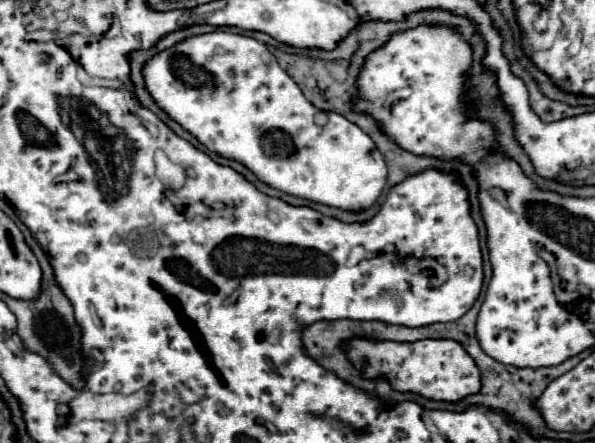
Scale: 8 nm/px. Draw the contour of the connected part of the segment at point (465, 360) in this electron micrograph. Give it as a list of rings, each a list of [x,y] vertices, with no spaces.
[[[355,338],[347,342],[349,360],[363,370],[365,378],[385,376],[401,392],[417,392],[431,400],[455,402],[479,392],[481,378],[473,358],[455,340],[417,340],[417,342],[373,342]]]

